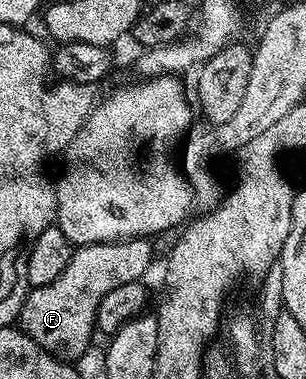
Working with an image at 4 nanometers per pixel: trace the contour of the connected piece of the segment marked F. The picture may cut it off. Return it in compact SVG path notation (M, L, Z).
M131 237L124 241L104 241L103 243L95 243L94 245L83 245L74 248L71 259L67 263L67 267L63 267L62 273L59 275L59 279L55 279L51 283L47 283L43 287L32 287L25 295L25 302L21 308L21 315L19 318L19 327L26 333L31 339L35 339L35 343L39 343L41 347L53 354L61 361L67 361L75 363L79 359L79 355L83 355L83 351L87 351L90 345L94 344L95 330L97 329L97 312L99 311L99 303L103 303L104 297L107 295L107 291L115 291L115 287L123 287L123 283L131 283L132 281L140 281L146 275L145 272L149 269L149 264L153 261L153 249L149 246L150 242L143 237Z

